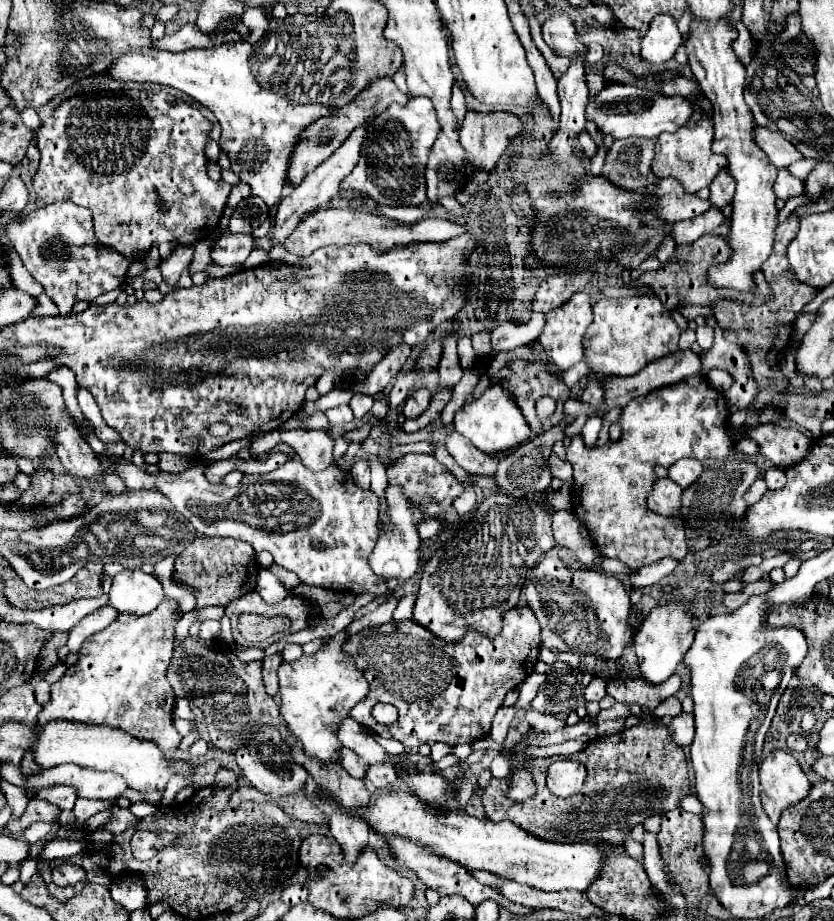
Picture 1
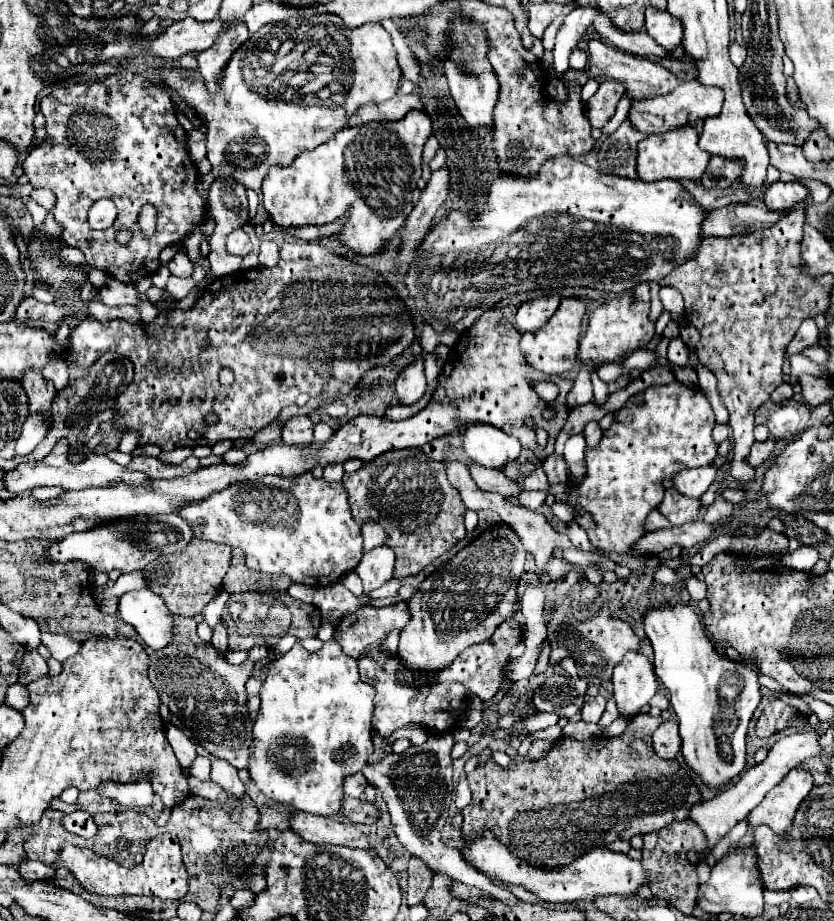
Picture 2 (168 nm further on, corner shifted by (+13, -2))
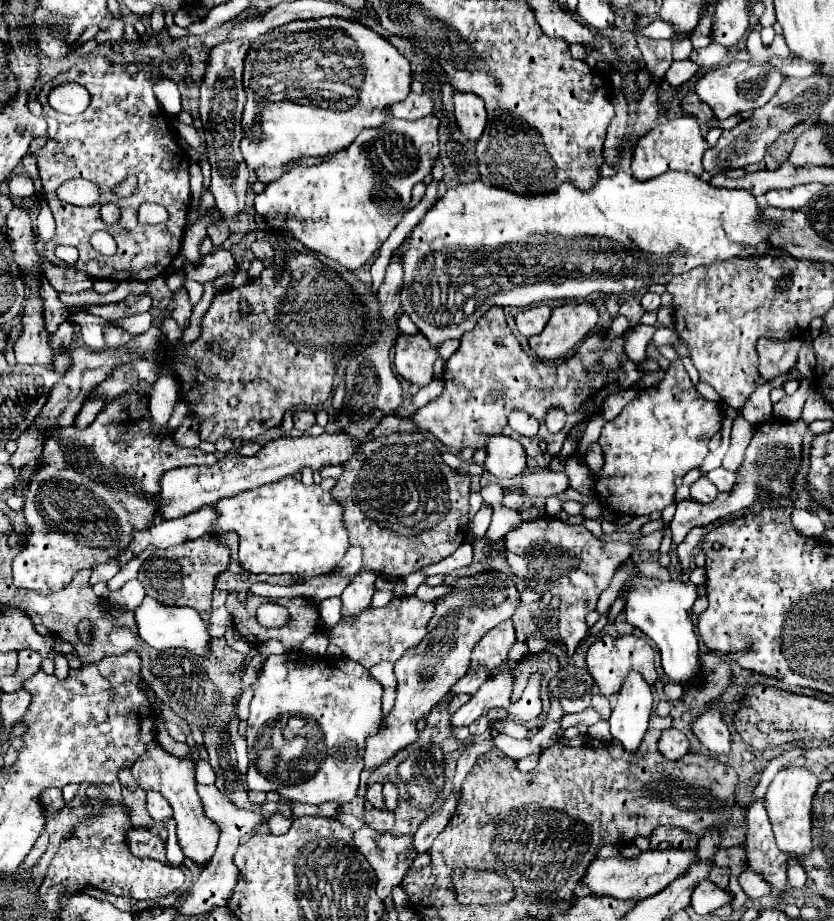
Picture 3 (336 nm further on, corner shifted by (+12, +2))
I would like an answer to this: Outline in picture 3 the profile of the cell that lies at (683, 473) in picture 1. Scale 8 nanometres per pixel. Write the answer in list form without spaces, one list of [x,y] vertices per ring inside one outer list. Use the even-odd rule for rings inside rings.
[[[698,478],[690,486],[690,498],[700,504],[710,504],[710,500],[716,500],[716,494],[718,494],[718,490],[708,478]]]

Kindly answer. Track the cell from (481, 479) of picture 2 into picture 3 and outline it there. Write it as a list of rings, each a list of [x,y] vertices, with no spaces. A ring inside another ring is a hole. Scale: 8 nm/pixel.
[[[548,468],[532,472],[532,474],[524,474],[524,484],[520,486],[520,492],[524,496],[532,496],[532,498],[548,498],[548,496],[556,496],[560,492],[564,492],[568,488],[568,476],[564,472],[552,472]]]

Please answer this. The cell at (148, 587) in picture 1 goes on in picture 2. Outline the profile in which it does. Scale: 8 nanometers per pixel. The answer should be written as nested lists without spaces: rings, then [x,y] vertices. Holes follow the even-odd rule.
[[[135,590],[127,592],[119,598],[119,616],[135,626],[143,642],[155,650],[169,644],[171,632],[171,612],[165,602],[155,596],[151,590]]]

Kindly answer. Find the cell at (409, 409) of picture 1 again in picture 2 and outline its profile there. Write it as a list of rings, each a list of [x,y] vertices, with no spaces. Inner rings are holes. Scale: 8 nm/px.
[[[417,358],[397,376],[395,392],[397,392],[399,404],[403,406],[415,404],[427,392],[427,382],[423,374],[423,358]]]

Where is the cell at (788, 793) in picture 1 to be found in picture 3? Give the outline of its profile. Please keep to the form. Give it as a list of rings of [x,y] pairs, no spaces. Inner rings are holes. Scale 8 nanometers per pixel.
[[[790,766],[776,774],[768,792],[766,792],[766,810],[770,816],[772,832],[776,836],[776,844],[786,854],[808,856],[812,852],[812,798],[816,794],[818,780],[808,768]]]

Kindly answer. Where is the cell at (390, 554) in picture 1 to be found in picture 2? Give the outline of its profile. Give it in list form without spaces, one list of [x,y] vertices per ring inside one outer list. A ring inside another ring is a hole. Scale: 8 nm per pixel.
[[[375,546],[371,552],[365,552],[355,572],[363,580],[363,590],[371,592],[389,580],[393,580],[395,570],[395,552],[389,546]]]

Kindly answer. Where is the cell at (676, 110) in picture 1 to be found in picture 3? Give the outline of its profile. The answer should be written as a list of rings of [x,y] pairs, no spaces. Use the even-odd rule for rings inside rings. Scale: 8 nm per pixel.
[[[754,30],[754,32],[750,32],[750,36],[746,40],[746,50],[750,54],[750,60],[746,60],[746,62],[734,60],[728,66],[722,66],[722,68],[708,72],[706,76],[702,76],[696,82],[696,94],[700,96],[700,100],[704,100],[716,112],[716,118],[720,118],[720,120],[730,118],[734,114],[750,114],[756,108],[764,106],[778,92],[780,84],[786,80],[786,76],[780,70],[770,66],[772,56],[788,58],[792,54],[788,50],[782,34],[774,38],[774,44],[764,46],[762,40],[760,40],[760,32]]]

